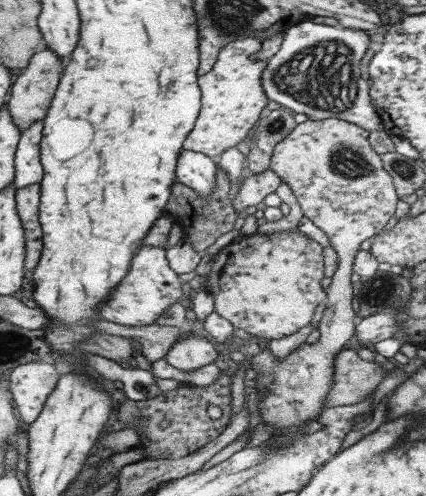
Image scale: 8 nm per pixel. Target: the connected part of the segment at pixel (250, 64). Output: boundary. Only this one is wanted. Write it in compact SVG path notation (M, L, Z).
M254 35L226 43L218 51L211 68L206 73L197 75L201 93L199 112L193 129L184 139L182 150L202 153L210 158L219 157L226 149L234 148L236 143L240 143L264 114L264 107L271 106L260 81L266 59L254 57L254 53L260 50L260 44Z

